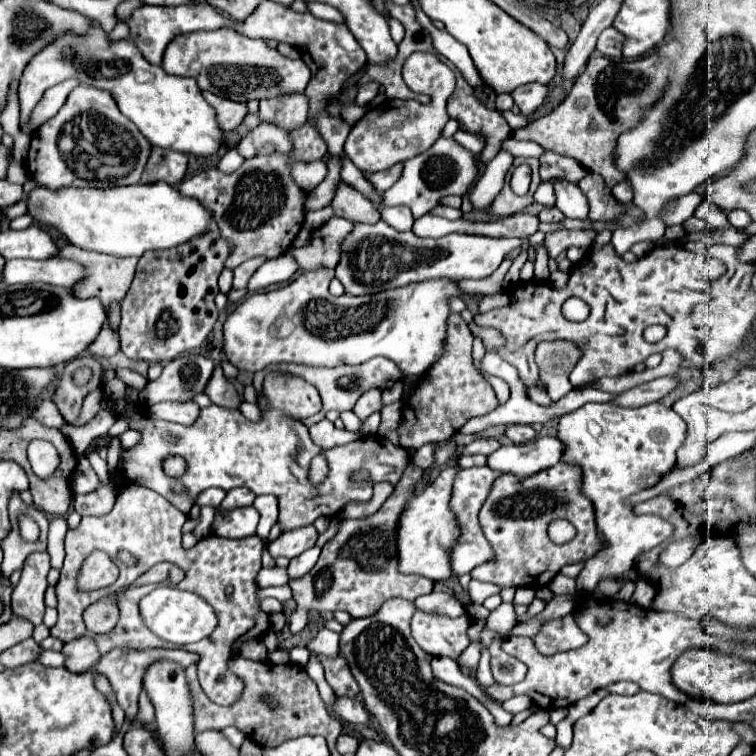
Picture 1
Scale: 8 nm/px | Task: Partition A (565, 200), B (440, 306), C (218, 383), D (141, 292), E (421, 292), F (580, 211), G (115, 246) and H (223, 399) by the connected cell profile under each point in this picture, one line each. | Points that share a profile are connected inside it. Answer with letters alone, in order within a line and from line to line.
A F
B E
C H
D
G

